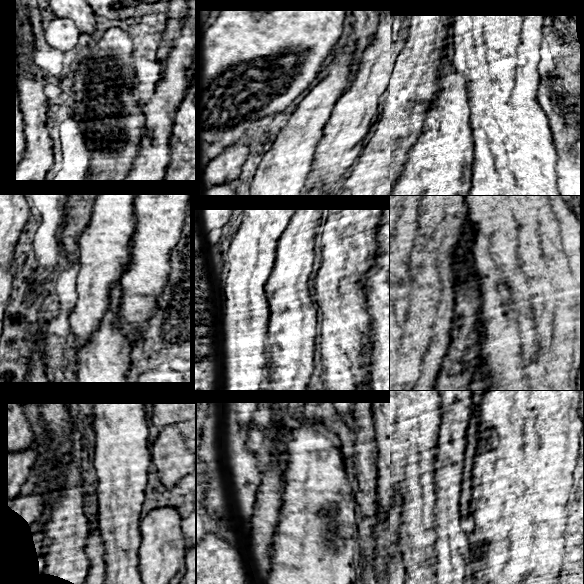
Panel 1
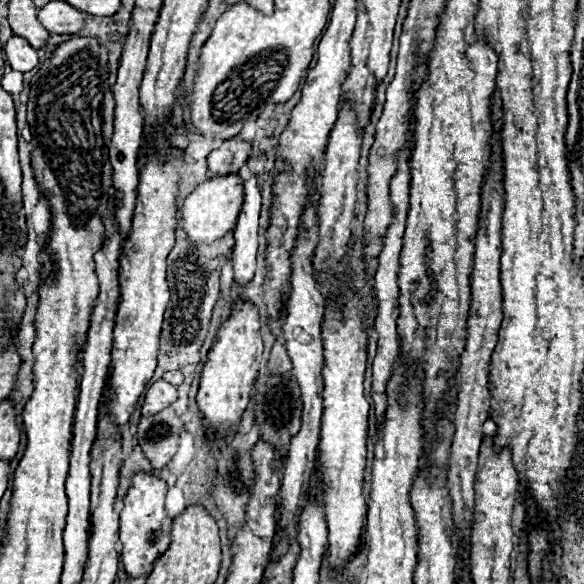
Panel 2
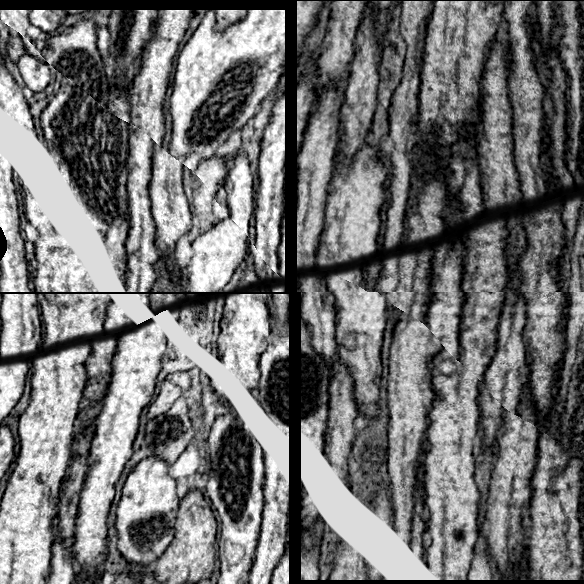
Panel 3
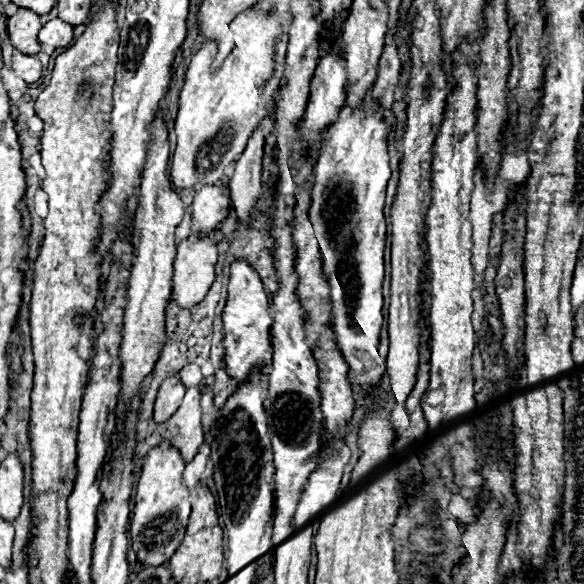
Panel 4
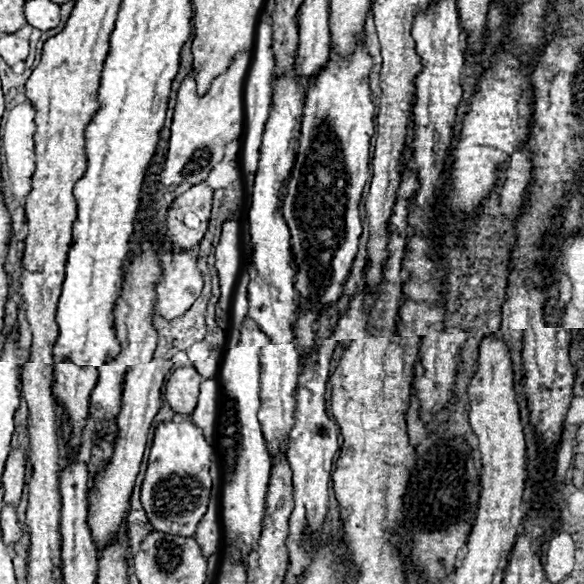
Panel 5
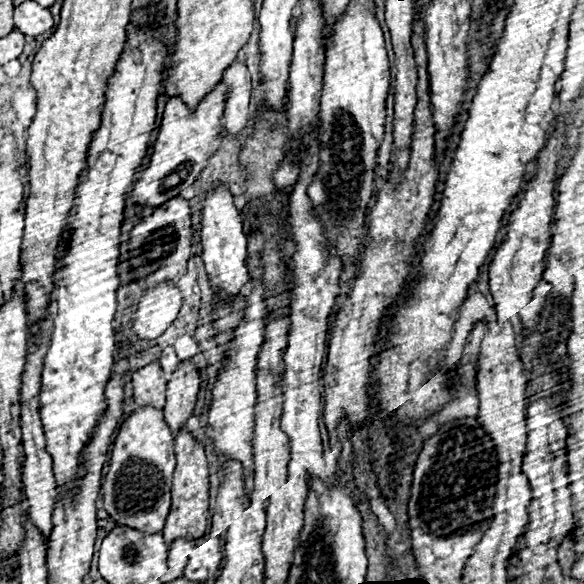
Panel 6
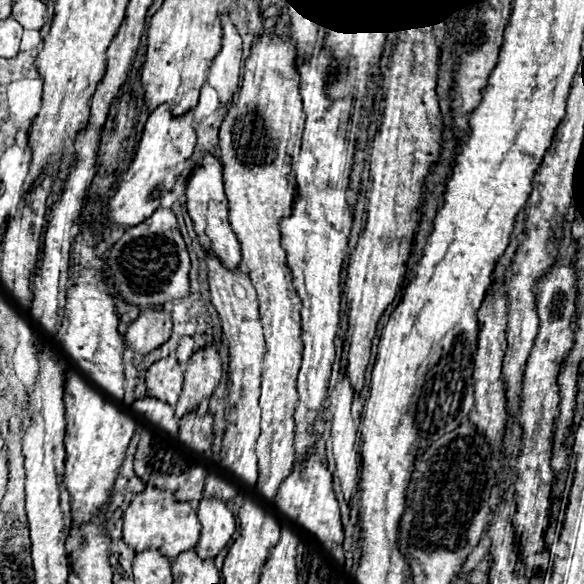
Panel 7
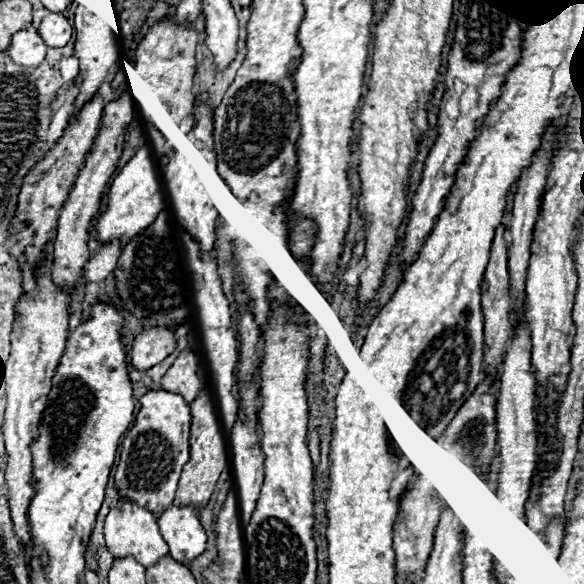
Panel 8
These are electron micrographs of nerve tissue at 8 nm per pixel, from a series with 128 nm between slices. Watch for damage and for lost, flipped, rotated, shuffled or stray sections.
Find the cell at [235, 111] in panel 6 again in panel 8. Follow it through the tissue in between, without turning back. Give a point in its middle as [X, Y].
[221, 27]

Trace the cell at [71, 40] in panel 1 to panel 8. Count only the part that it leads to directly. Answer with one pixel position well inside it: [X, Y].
[28, 50]

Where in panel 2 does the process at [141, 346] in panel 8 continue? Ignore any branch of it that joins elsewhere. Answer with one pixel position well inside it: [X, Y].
[210, 212]

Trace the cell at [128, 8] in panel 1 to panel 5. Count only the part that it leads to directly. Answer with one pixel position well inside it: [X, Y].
[40, 14]

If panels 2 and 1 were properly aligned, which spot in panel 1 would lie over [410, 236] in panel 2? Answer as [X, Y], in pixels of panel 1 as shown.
[375, 252]

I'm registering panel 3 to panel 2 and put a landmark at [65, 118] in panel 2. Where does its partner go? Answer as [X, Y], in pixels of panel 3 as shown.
[82, 140]

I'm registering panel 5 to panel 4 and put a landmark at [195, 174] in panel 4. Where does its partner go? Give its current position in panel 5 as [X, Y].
[193, 161]

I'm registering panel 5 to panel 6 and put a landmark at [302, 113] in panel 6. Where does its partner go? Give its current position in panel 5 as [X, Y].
[287, 106]

